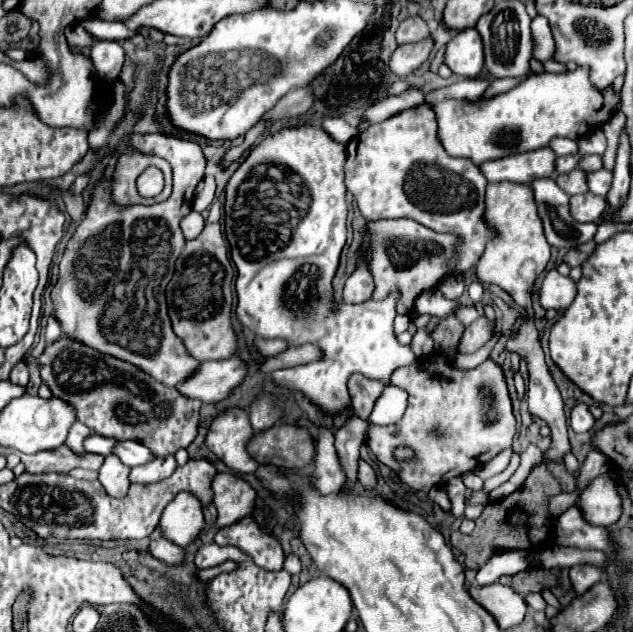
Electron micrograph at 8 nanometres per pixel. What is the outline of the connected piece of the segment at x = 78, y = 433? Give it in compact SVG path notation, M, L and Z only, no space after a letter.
M76 421L76 423L72 423L72 427L70 427L70 431L68 431L66 443L68 443L76 453L84 453L82 441L84 441L90 433L92 433L92 431L90 431L86 425L82 425L80 421Z

